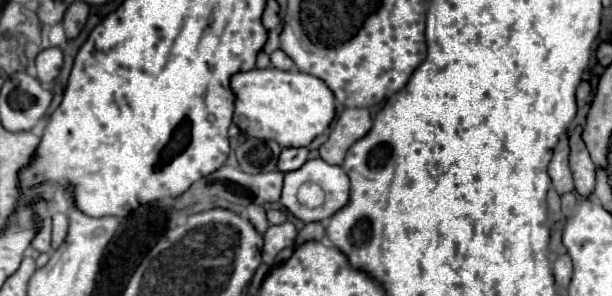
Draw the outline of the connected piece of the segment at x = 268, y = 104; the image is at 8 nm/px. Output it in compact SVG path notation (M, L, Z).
M251 69L235 73L231 79L235 93L233 123L247 137L275 139L281 147L307 147L335 119L335 95L315 75L301 71Z

